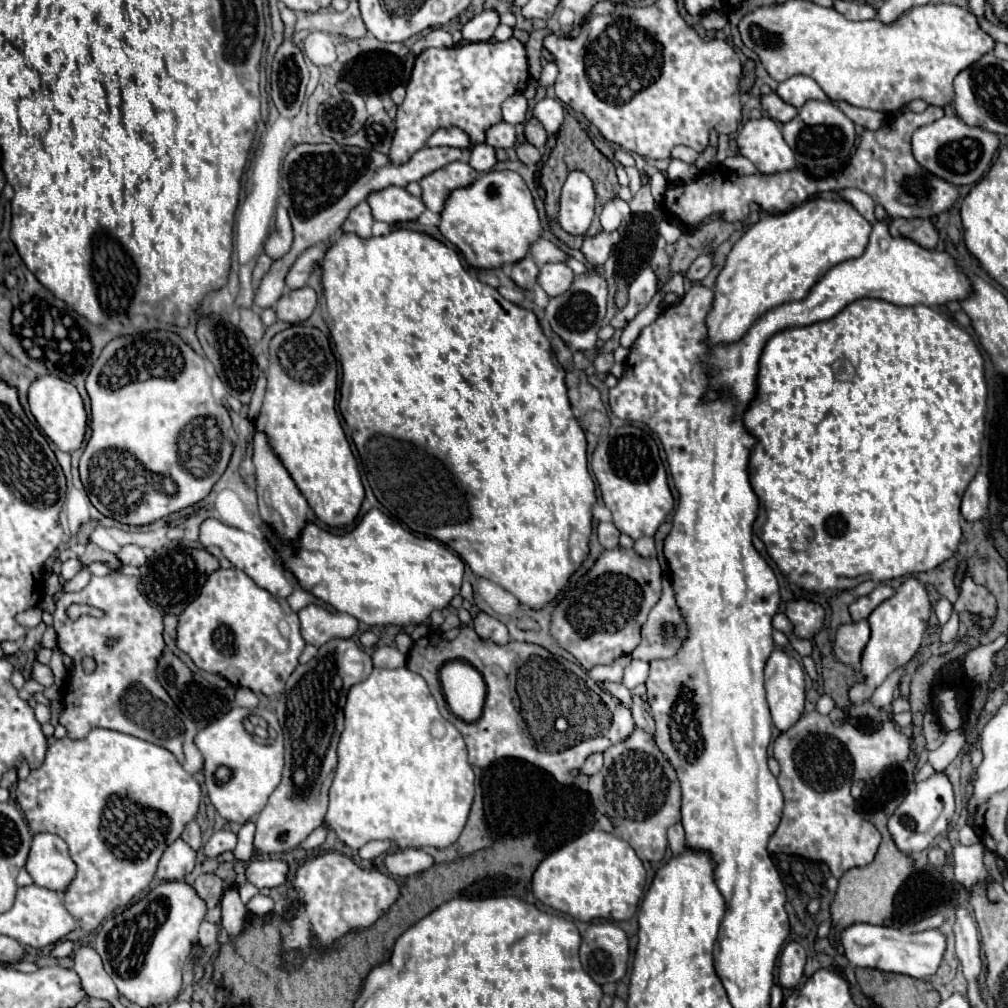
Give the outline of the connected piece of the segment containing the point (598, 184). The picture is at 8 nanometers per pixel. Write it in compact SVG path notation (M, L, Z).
M566 115L558 135L556 135L556 147L552 149L548 161L542 165L542 171L540 171L540 187L546 191L546 199L544 199L544 209L546 209L546 215L548 215L548 221L550 221L550 229L552 233L562 241L566 243L568 247L574 247L574 249L580 249L582 245L582 237L574 237L574 235L568 235L566 231L562 231L562 227L556 223L556 215L558 215L558 193L562 189L562 183L566 179L566 175L574 169L578 171L584 171L592 183L594 183L594 191L596 191L596 205L598 205L598 215L604 207L606 201L610 201L612 197L618 195L618 179L616 179L616 171L614 171L614 165L612 161L608 161L596 147L594 143L590 141L590 137L586 135L586 131L578 125L578 121L572 117L572 115Z

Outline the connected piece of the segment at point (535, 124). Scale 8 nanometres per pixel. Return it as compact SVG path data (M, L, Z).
M530 119L528 123L526 123L526 129L524 129L524 137L526 137L526 141L530 143L530 145L534 145L534 147L538 147L538 149L542 149L544 145L546 145L546 129L542 127L542 123L538 121L538 119Z

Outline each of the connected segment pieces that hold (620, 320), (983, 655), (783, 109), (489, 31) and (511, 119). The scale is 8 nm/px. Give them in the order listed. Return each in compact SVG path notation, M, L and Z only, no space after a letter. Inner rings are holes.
M652 267L642 269L642 273L630 285L630 299L628 299L626 307L620 309L614 315L614 319L610 321L610 325L614 329L624 329L628 325L628 321L634 319L634 315L638 311L642 311L650 303L650 299L654 297L656 291L658 291L658 279L656 279L654 269Z
M1000 635L996 641L992 641L990 645L980 647L980 651L970 651L964 659L964 667L966 673L972 681L988 681L994 669L994 653L1000 651L1006 645L1006 635Z
M774 91L768 93L768 95L762 95L760 101L762 101L762 109L764 109L764 111L768 113L768 117L772 117L774 121L786 123L786 121L790 121L790 119L794 119L794 117L798 115L796 107L784 103Z
M482 11L474 15L460 31L462 31L464 41L490 41L498 23L500 21L498 21L496 11Z
M514 93L502 103L502 119L510 125L522 123L526 119L526 113L528 113L528 103L522 93Z

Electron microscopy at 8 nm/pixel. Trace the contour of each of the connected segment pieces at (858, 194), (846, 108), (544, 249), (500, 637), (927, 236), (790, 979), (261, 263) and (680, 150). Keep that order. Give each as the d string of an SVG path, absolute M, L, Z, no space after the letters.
M840 189L838 195L850 201L858 209L858 213L866 217L870 223L874 221L874 201L866 193L862 193L860 189Z
M832 101L832 105L836 105L838 109L842 109L844 115L848 115L854 123L858 123L858 125L862 125L866 129L879 129L886 119L885 113L871 109L858 109L858 107L852 107L852 105L844 103L844 101Z
M546 239L534 241L528 255L530 255L536 263L540 263L540 265L544 265L544 263L558 263L558 261L566 261L566 259L568 259L566 253L562 253L556 245L552 245L552 243L546 241Z
M480 611L480 613L474 615L472 627L474 627L474 631L476 631L480 637L492 639L492 641L498 643L498 645L504 645L504 643L510 641L508 627L506 627L502 621L498 621L496 617L492 617L492 615L484 613L484 611Z
M892 219L890 233L896 237L908 237L928 249L934 249L938 243L938 229L930 219Z
M792 941L784 946L784 951L780 955L780 965L778 965L778 981L782 987L792 989L800 983L802 973L806 965L806 951L802 949L800 943Z
M262 253L262 255L256 259L256 267L254 267L254 283L258 283L258 281L262 279L262 275L268 271L270 263L272 263L272 259L270 259L266 253Z
M678 145L678 147L672 149L672 155L670 155L670 157L672 157L672 159L680 159L680 161L684 161L684 163L694 163L696 157L698 157L698 153L696 153L694 149L686 147L686 145Z

